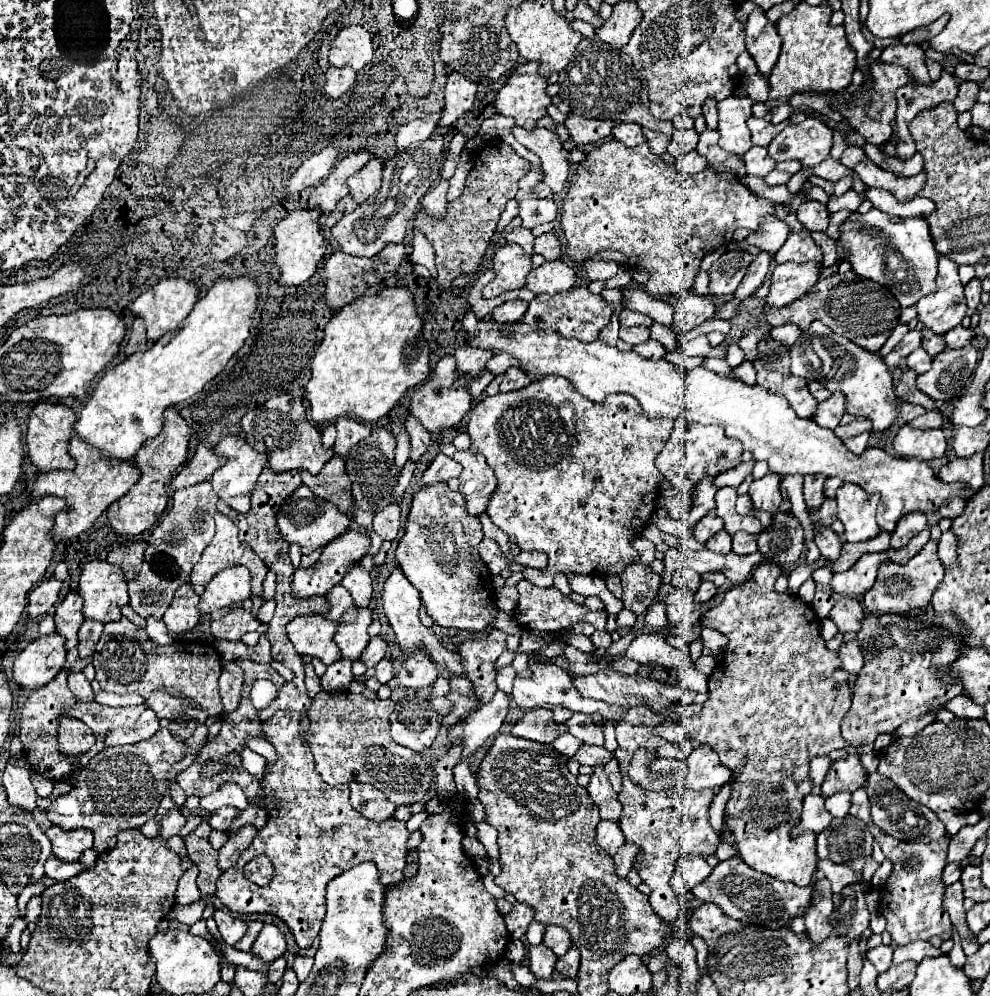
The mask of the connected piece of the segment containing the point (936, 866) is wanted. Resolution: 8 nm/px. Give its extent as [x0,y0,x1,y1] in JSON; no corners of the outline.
[850,788,952,946]

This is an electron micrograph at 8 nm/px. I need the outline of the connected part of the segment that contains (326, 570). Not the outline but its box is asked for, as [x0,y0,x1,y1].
[292,528,370,600]

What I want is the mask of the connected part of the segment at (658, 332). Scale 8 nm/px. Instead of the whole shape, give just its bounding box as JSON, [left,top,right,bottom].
[650,324,676,352]

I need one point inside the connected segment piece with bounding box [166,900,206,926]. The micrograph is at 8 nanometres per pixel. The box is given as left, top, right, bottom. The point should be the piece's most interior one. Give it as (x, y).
(192, 913)

